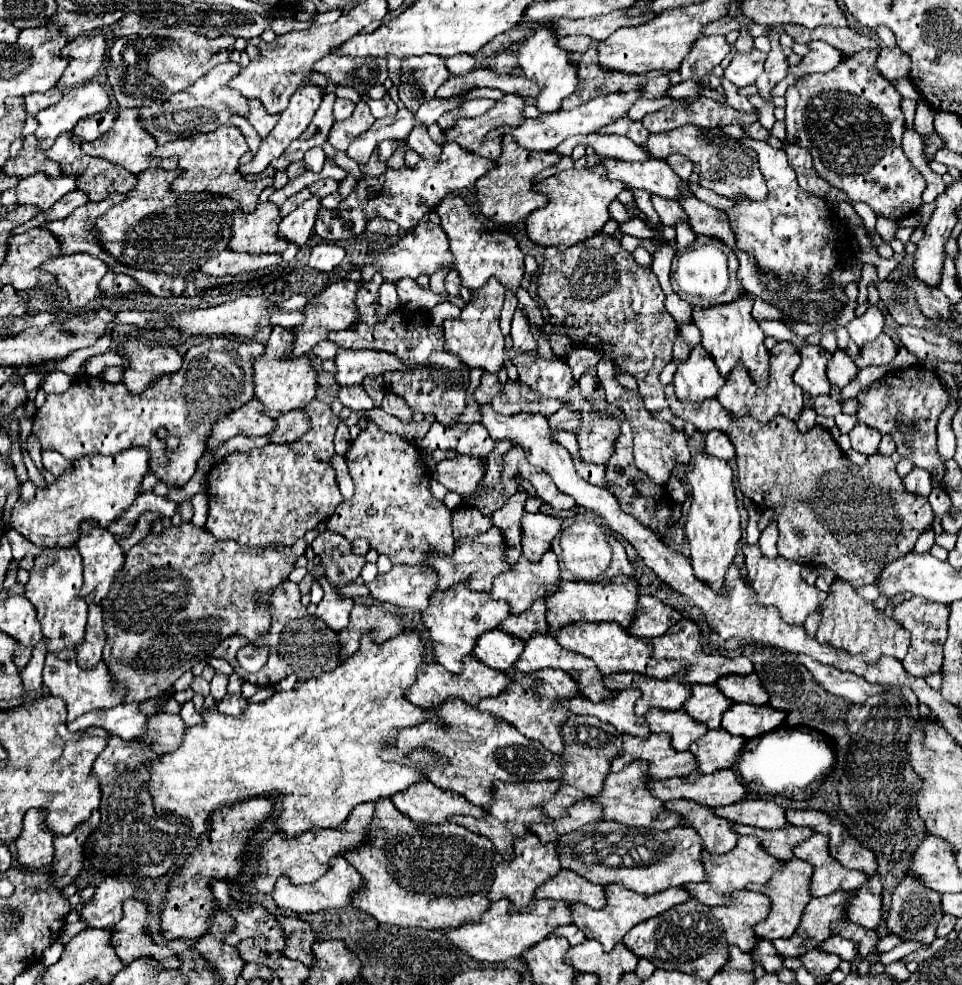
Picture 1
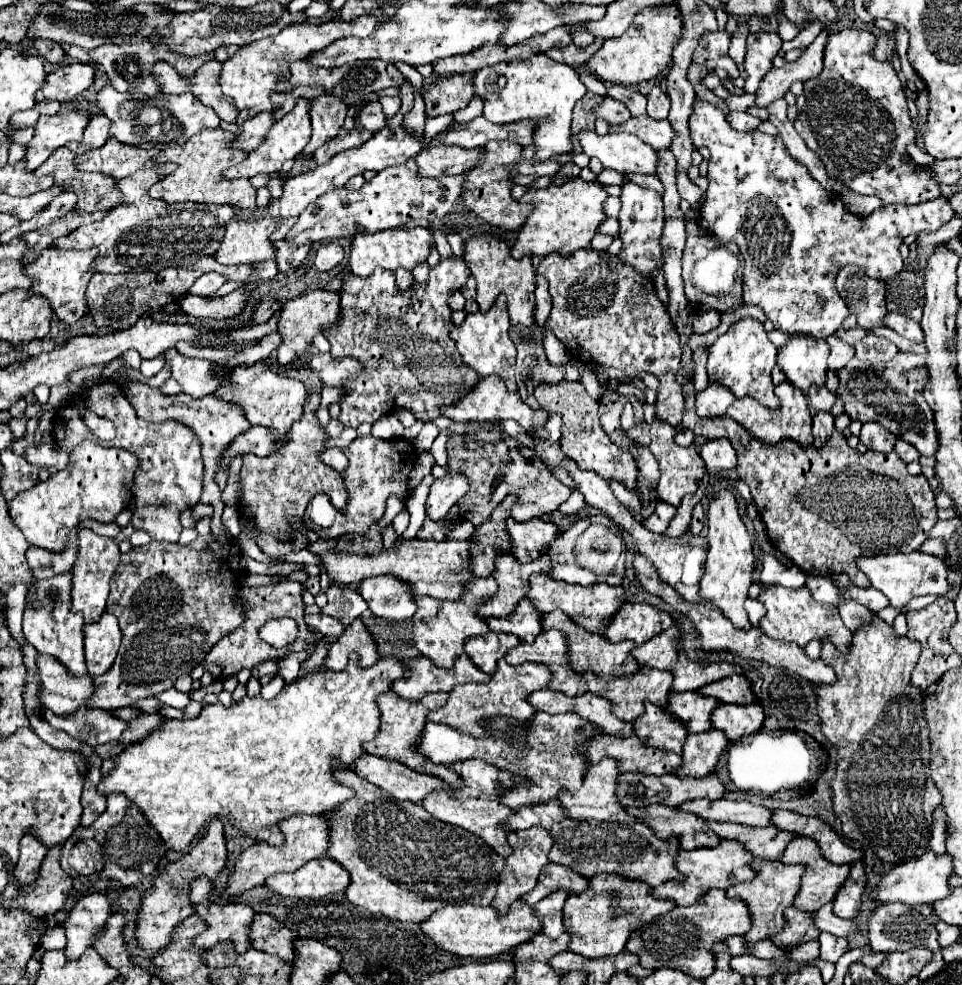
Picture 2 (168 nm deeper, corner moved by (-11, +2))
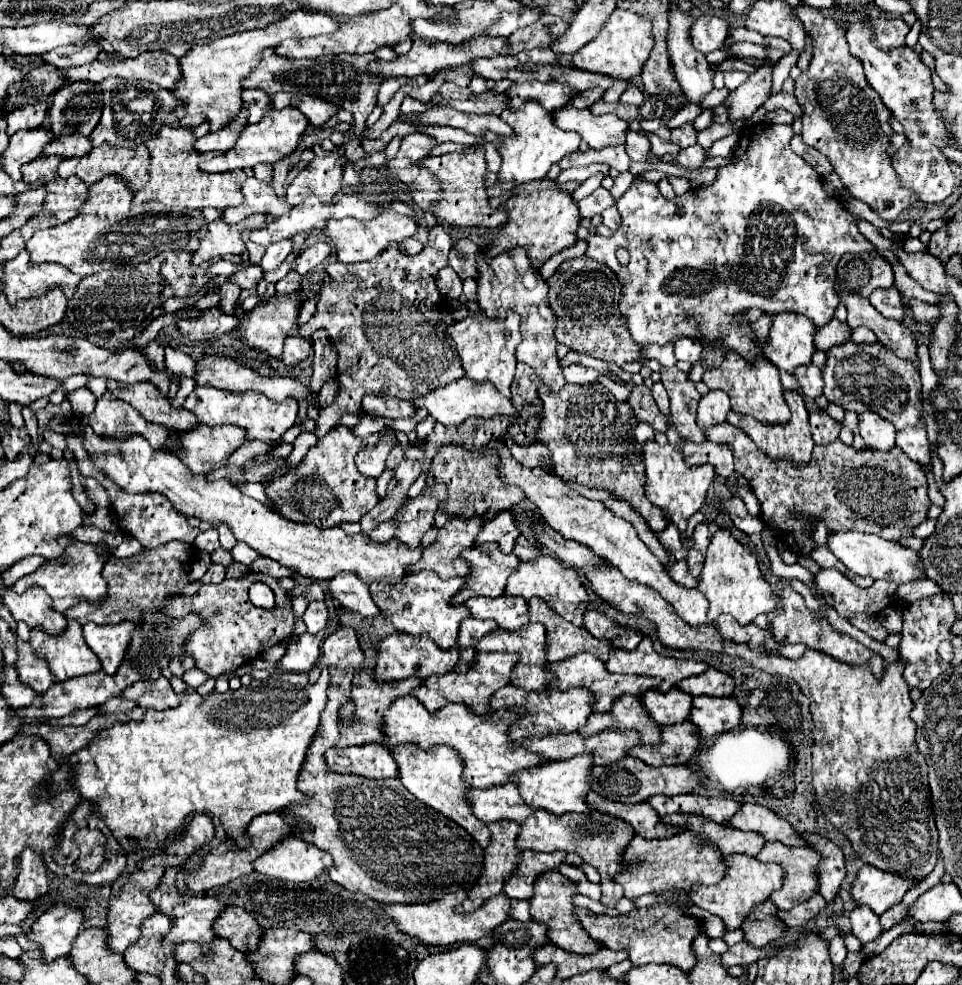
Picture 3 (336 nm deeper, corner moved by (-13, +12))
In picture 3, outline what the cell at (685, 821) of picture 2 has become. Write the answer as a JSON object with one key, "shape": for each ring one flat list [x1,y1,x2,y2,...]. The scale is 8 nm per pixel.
{"shape":[[588,792,588,796,584,800,594,810,610,814,614,818,620,818,620,820,632,824,636,836,642,836,646,840,672,836,672,828,664,828,664,824,658,822,656,812,652,812,650,804,646,804,646,802,640,802,640,804,620,804,620,802,604,800,596,792]]}

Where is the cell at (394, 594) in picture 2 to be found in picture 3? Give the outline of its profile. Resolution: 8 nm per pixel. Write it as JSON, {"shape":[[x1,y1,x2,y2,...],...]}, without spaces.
{"shape":[[350,572,336,574,328,586,326,592,334,598,334,602,350,612,358,612,366,618,374,618,380,612,376,612,376,604,372,604,368,584,364,584,360,578,352,576]]}

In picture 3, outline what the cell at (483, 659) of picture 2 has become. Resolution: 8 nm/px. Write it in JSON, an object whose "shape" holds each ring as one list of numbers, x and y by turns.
{"shape":[[466,618,460,624,460,632,458,632,458,640,456,646,460,650,460,660,456,664,454,672,464,672,468,670,468,660,472,660,472,656,476,656,476,640,480,640,480,636,496,630,496,622,492,620,476,620,476,618]]}

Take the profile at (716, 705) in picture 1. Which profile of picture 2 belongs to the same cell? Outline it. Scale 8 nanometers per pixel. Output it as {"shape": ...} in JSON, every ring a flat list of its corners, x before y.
{"shape":[[698,690,672,692,668,710,678,716,688,732,708,732,712,730,712,712,720,706,716,698,702,696]]}

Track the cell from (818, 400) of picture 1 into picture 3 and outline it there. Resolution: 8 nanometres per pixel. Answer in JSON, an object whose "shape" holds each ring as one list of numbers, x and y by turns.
{"shape":[[814,364,810,366,802,366,802,368,796,368,794,376,798,378,800,382,800,392,806,396,806,398,816,398,822,394,822,376,820,376,820,368,816,368]]}

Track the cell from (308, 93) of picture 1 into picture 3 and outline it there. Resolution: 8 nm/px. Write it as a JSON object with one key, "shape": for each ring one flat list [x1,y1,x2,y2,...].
{"shape":[[290,106,290,108,284,108,284,110,270,110,270,112,266,112,266,116,258,124,246,126,240,132,238,142,234,144,234,148,230,148,226,154,216,156,208,162,200,162,200,170,214,174,214,172,226,172,226,170,254,168,258,162,274,164,280,158,294,152,294,148,298,146,298,138,306,130,306,126,308,126,308,118,298,108]]}

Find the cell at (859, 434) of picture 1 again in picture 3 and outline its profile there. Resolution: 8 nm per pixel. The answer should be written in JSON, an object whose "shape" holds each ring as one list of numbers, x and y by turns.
{"shape":[[876,412,858,414,858,426,860,426,860,436,866,442,866,448,892,450,896,446,894,426,888,420,876,416]]}

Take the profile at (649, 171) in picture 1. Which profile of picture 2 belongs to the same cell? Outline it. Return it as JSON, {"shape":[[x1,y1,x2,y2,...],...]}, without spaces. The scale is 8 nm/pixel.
{"shape":[[580,132,578,140,586,156,596,156,606,168,612,168,620,174,658,174,658,154,652,146,646,146,640,138,632,134,606,134,598,136,596,132]]}

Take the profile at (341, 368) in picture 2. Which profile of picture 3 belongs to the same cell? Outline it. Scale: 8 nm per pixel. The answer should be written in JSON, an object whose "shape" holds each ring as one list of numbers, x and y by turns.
{"shape":[[292,334,292,336,288,336,288,338,284,340,284,352,282,352,280,360,282,360,286,366,294,366,294,364,306,360,308,354,310,354,310,350,312,350,310,340,306,340,306,338,298,336,298,334]]}

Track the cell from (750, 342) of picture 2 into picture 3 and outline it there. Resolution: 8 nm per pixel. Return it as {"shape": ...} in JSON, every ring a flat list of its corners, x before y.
{"shape":[[728,352,724,364,720,368,708,368,702,380,710,390,724,390,730,396,732,410,738,414,752,416,762,424,786,424,790,420,790,410,784,402,784,388,780,384,778,368,772,368,772,364,768,364,762,354,756,364,750,366,736,352]]}

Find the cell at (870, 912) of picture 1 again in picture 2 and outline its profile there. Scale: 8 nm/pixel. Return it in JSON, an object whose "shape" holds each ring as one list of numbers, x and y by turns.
{"shape":[[852,862,852,872,850,878,846,880,846,886,842,886,842,892,838,892,838,898,834,902,834,912,840,918,856,918,860,908,862,908,862,894,866,888,868,876,866,876,866,866,864,862]]}

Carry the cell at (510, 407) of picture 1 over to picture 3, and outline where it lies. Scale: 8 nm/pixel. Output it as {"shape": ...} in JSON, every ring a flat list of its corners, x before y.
{"shape":[[468,378,456,380,444,388,436,388,426,396,414,400,414,408,424,408,436,422,444,426,458,426,468,418,492,418,492,416,518,416,516,408,506,396,502,396,492,382,476,384]]}

